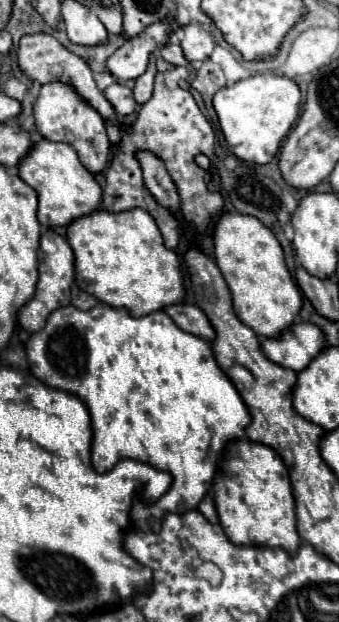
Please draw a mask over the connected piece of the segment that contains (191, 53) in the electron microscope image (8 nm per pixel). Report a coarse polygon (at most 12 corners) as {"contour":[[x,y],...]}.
{"contour":[[203,25],[183,27],[181,49],[187,61],[209,59],[215,43]]}

